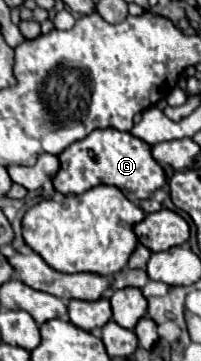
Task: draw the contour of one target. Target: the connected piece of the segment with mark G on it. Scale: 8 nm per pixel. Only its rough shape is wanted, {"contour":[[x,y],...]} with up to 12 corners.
{"contour":[[94,130],[60,158],[72,194],[98,184],[128,200],[166,182],[150,146],[130,132]]}

